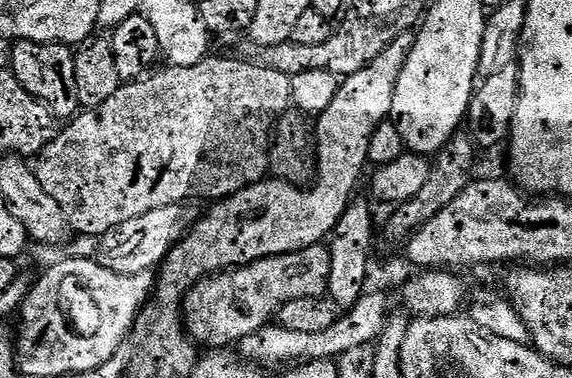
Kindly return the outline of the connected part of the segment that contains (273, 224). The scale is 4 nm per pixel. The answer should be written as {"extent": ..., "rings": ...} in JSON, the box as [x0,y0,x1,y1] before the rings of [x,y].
{"extent":[189,33,414,278],"rings":[[[413,33],[401,34],[396,40],[392,40],[392,44],[388,44],[388,48],[384,48],[380,56],[376,56],[376,60],[372,60],[372,64],[368,64],[360,72],[345,75],[338,94],[330,102],[330,107],[317,116],[316,183],[318,182],[318,186],[311,185],[309,188],[303,188],[292,182],[263,180],[255,186],[244,188],[230,198],[223,198],[217,204],[211,205],[214,207],[211,208],[210,215],[202,220],[200,218],[189,233],[194,237],[192,250],[200,252],[202,248],[202,258],[196,262],[194,274],[202,277],[204,272],[204,278],[208,278],[219,272],[229,271],[231,268],[249,266],[265,258],[275,258],[281,254],[312,248],[325,243],[333,235],[339,220],[355,197],[354,185],[357,184],[362,169],[368,166],[370,142],[374,139],[376,128],[381,122],[390,118],[396,80],[400,80],[400,72],[404,68],[406,58],[412,52],[414,39]]]}

